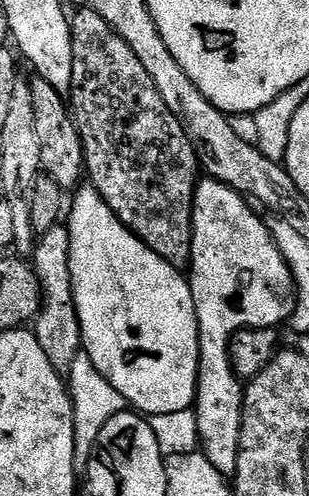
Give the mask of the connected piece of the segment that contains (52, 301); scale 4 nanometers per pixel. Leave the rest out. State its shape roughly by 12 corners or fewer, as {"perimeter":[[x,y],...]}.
{"perimeter":[[57,223],[34,245],[38,346],[61,374],[81,355],[70,234]]}

